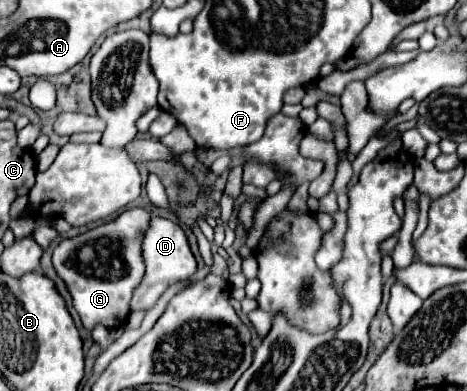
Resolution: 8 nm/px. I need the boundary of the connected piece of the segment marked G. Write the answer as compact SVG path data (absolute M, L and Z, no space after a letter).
M142 207L124 211L114 221L94 227L72 239L64 239L52 255L58 277L66 283L74 309L80 315L82 325L92 331L96 325L118 329L124 325L130 313L130 299L134 289L142 283L144 261L140 257L140 245L144 229L148 227L150 213Z

